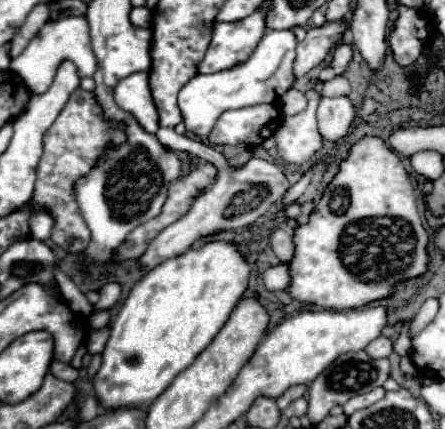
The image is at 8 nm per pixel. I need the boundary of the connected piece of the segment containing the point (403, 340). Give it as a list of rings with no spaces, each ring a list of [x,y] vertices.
[[[406,319],[406,321],[404,321],[402,331],[400,331],[398,339],[394,341],[394,351],[396,351],[400,357],[408,357],[408,355],[410,355],[410,335],[408,335],[410,323],[412,323],[412,319]]]

